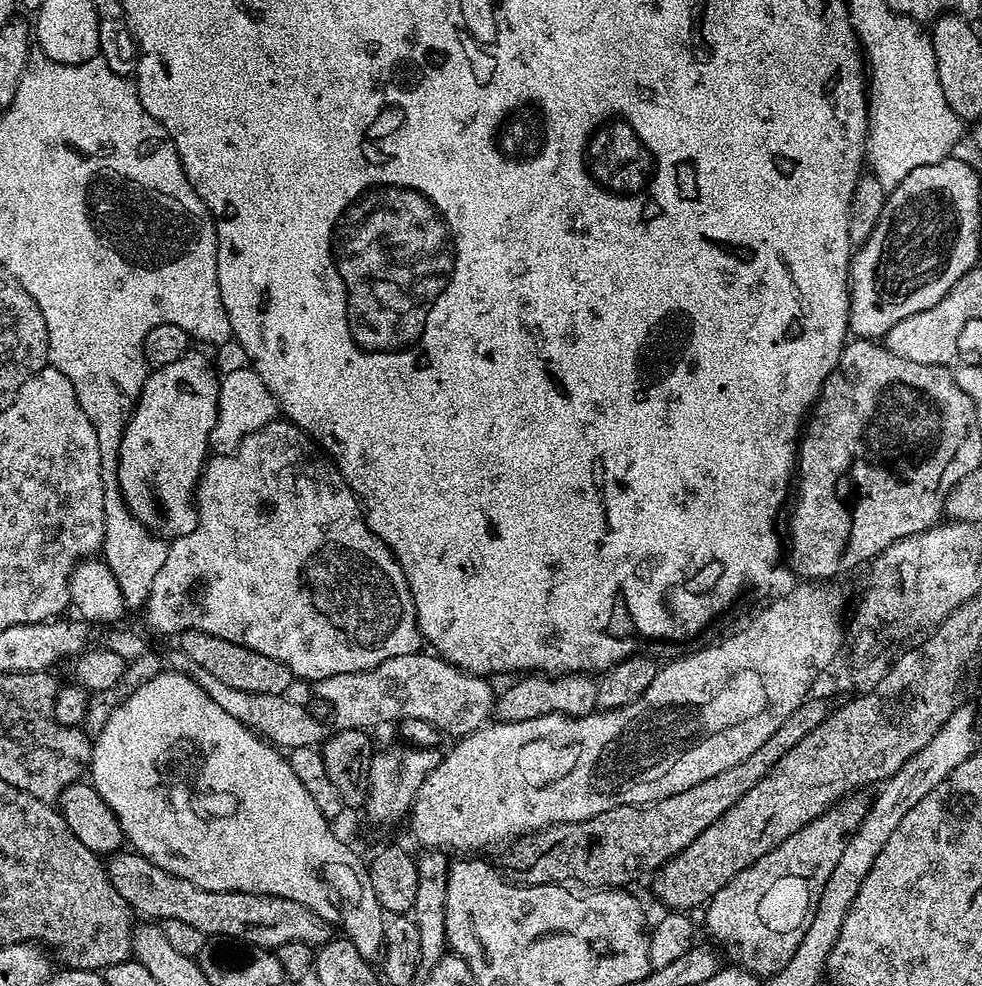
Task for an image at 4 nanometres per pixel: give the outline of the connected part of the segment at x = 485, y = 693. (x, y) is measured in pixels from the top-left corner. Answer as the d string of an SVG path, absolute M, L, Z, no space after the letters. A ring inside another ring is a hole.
M425 651L414 654L399 655L387 659L386 662L371 668L369 671L355 671L351 674L336 674L330 676L332 690L338 690L338 711L332 714L335 727L371 729L370 726L397 723L406 718L419 718L430 721L441 732L454 734L463 738L489 721L494 710L495 697L487 679L467 673L463 669L454 667L439 656Z

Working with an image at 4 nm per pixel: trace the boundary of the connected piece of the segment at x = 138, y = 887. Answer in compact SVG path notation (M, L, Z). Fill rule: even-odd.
M135 850L113 852L107 857L108 876L114 882L114 890L122 894L133 913L142 915L152 922L177 920L187 922L202 930L205 937L229 936L241 940L241 945L274 950L282 942L306 942L323 946L333 939L333 925L316 913L315 908L302 906L281 896L255 896L249 892L215 892L202 890L186 878L178 878L173 872L154 866L145 856Z

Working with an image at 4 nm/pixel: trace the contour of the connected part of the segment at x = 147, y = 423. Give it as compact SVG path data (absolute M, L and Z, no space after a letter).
M196 350L147 377L124 436L116 477L132 516L161 538L185 536L196 529L196 486L210 456L210 430L218 418L218 372Z

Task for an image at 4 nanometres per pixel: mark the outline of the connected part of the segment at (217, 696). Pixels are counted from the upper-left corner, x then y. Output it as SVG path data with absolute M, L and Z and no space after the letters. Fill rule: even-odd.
M174 648L165 658L164 662L165 664L163 665L171 672L180 672L184 675L189 674L200 688L206 690L207 696L213 698L214 702L222 707L222 710L224 710L226 714L238 718L239 721L244 723L245 727L255 730L275 747L284 750L291 750L298 746L308 745L315 747L327 739L328 729L326 730L323 725L324 722L314 717L305 705L303 707L292 700L288 700L289 697L285 695L262 695L256 692L236 690L226 683L219 681L219 679L215 678L214 674L210 674L208 670L202 670L200 666L195 664L195 662L179 648Z

